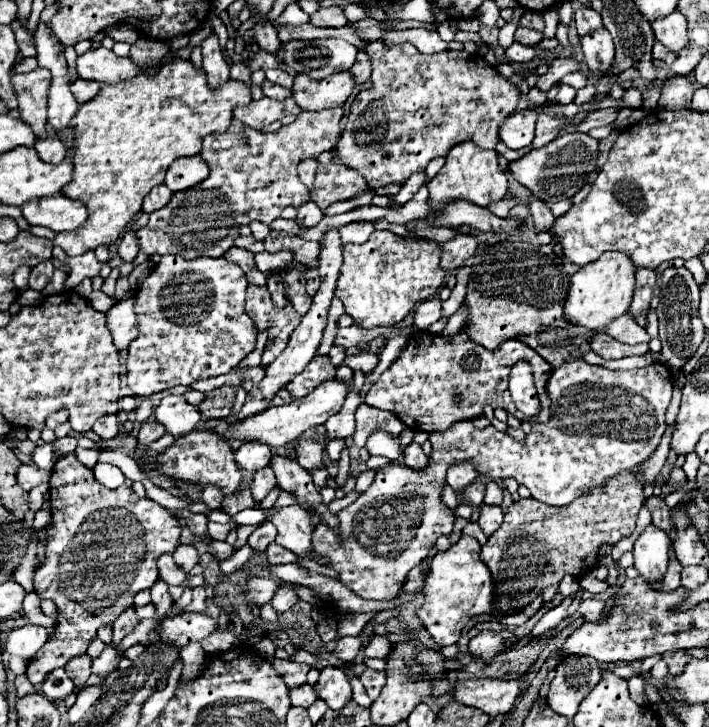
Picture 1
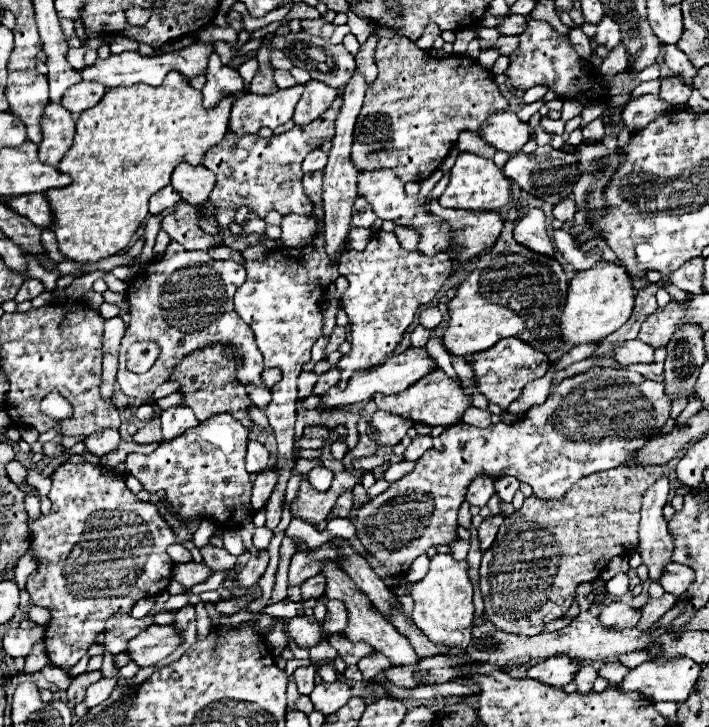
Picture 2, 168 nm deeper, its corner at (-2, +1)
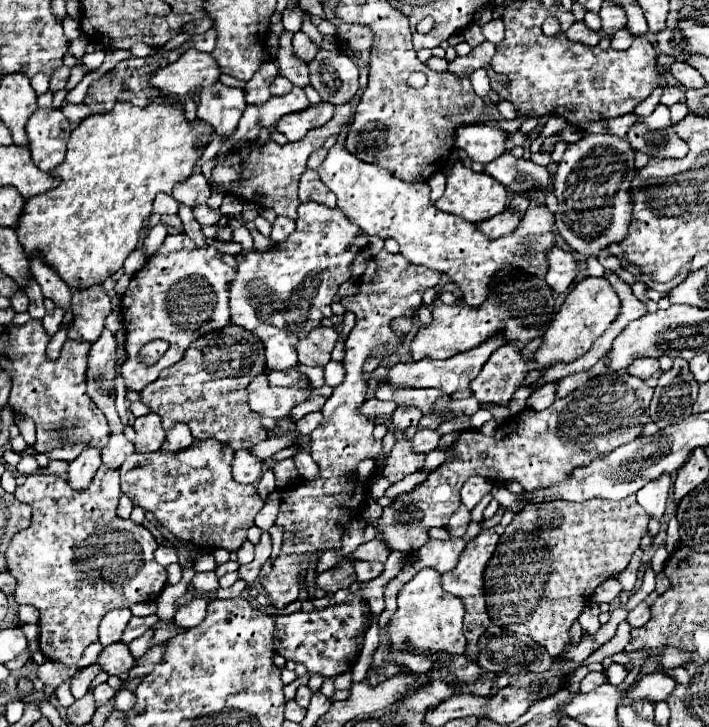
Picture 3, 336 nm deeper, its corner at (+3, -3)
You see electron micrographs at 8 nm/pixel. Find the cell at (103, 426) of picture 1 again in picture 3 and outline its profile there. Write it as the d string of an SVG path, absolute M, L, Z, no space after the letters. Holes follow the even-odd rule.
M85 448L85 452L73 460L73 464L69 464L67 468L67 478L69 478L69 486L73 490L83 490L91 484L95 472L101 466L101 450L97 448Z

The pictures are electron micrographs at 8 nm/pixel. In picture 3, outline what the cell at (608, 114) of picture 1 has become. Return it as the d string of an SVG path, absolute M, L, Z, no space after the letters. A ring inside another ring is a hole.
M657 106L655 112L631 126L627 134L631 146L651 158L683 158L687 144L673 132L673 122L667 106Z

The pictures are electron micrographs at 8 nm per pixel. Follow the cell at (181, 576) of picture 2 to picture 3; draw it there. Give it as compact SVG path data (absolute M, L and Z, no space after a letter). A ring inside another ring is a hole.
M201 572L201 574L195 574L193 578L193 588L201 594L205 592L215 592L219 588L219 578L215 576L215 572Z

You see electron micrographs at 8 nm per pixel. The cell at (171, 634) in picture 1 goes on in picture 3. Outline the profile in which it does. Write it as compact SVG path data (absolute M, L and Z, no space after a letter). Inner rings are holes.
M115 642L115 644L103 648L103 652L97 656L95 664L99 664L101 670L111 676L121 676L121 674L127 674L137 664L137 660L131 656L127 644Z

